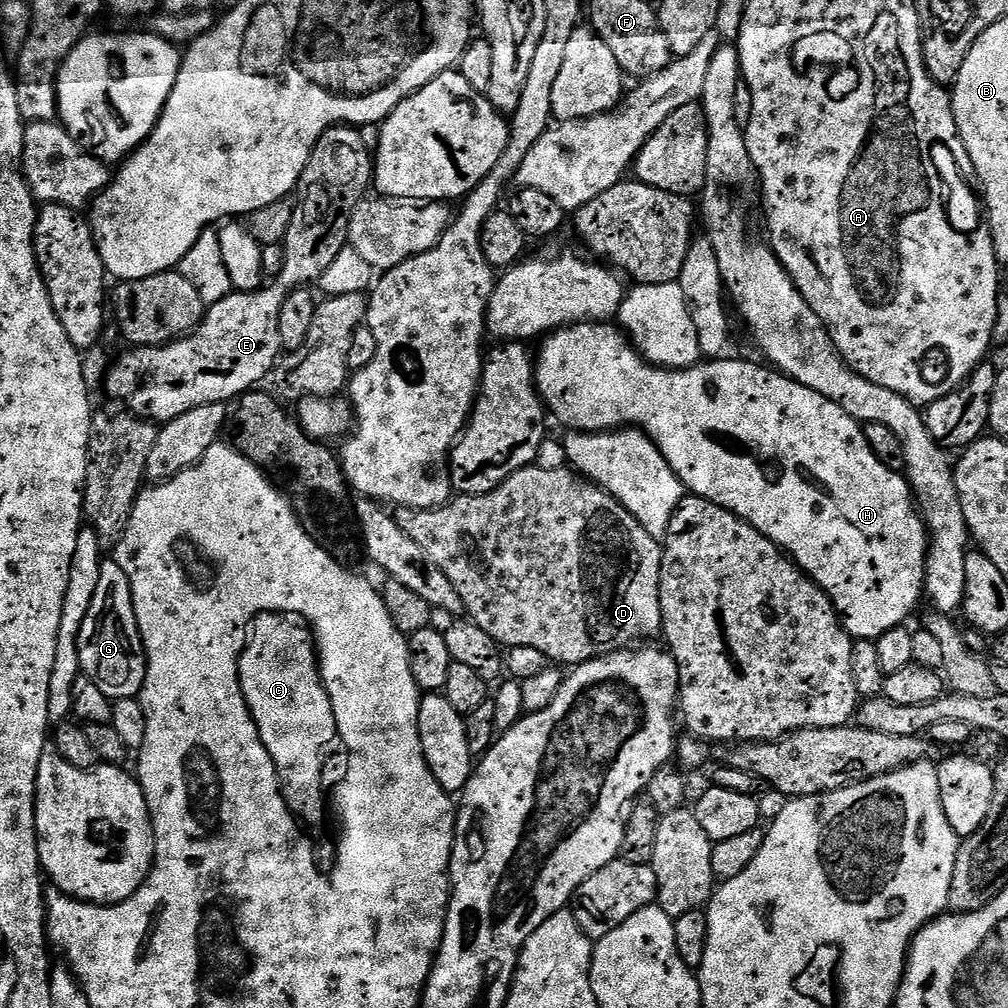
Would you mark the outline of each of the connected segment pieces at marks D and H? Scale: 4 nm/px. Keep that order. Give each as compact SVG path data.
M533 466L518 470L510 478L506 478L506 482L502 482L502 486L498 486L490 494L478 494L477 496L457 495L448 501L441 508L425 508L423 510L413 510L411 508L402 508L395 513L396 521L402 526L402 530L406 530L406 534L410 534L410 538L414 538L414 542L418 542L418 546L422 546L422 550L426 550L426 554L430 558L430 562L434 562L434 566L438 566L438 570L442 570L442 574L446 574L446 578L450 578L450 582L454 582L454 586L458 590L458 594L464 603L464 611L467 619L473 620L478 626L482 626L482 630L486 630L486 634L490 634L490 638L494 638L496 643L505 649L514 646L530 646L534 650L538 650L549 661L555 662L557 665L575 666L584 664L588 660L595 660L611 652L619 652L621 650L631 649L633 646L639 645L641 642L648 642L651 636L659 637L662 632L662 606L660 605L660 567L662 566L662 544L650 534L646 534L646 530L642 530L642 526L638 522L638 518L634 518L634 514L630 514L626 510L626 506L622 506L614 497L605 492L603 488L589 482L587 479L581 478L574 474L573 469L568 466L564 468L540 468L541 466Z
M585 322L570 324L566 328L558 328L555 332L543 337L544 345L534 356L534 375L536 388L540 392L545 409L552 412L572 432L610 432L635 426L645 432L656 443L658 450L666 458L666 462L674 470L674 474L685 489L693 496L704 496L710 502L730 510L739 520L744 520L754 530L758 530L770 542L779 546L780 551L795 560L801 570L823 590L836 607L836 614L849 636L856 640L877 640L886 630L901 627L904 619L916 608L916 603L922 600L924 590L924 559L928 557L928 530L920 516L911 488L907 479L897 469L887 468L877 458L874 450L864 437L864 430L859 420L856 420L840 404L830 398L802 386L791 380L782 372L773 370L763 363L751 364L748 360L728 360L729 358L708 358L696 364L693 368L662 368L648 363L636 351L631 340L619 327L608 322Z

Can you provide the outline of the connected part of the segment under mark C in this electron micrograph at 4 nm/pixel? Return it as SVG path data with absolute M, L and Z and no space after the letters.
M263 612L252 622L248 643L244 646L244 653L240 656L240 685L243 696L246 698L248 709L254 718L255 725L258 726L259 737L262 738L263 745L266 746L267 753L270 754L271 761L275 764L275 773L278 774L280 793L287 808L291 810L293 816L307 827L318 825L324 818L324 796L322 794L322 752L324 748L335 743L338 733L336 730L336 719L334 718L333 704L329 701L329 694L325 690L319 668L318 649L314 643L314 637L307 627L299 619L282 612Z

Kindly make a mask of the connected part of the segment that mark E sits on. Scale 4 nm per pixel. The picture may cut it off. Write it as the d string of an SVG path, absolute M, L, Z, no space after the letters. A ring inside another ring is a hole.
M337 126L328 128L322 134L322 138L318 138L318 142L314 146L314 150L310 154L310 158L306 162L306 166L300 175L300 181L296 183L294 193L294 203L292 206L292 217L290 218L290 230L286 230L284 235L284 265L282 270L267 286L258 288L255 292L238 292L231 291L228 296L222 298L221 301L207 305L203 320L200 321L199 328L195 332L190 332L186 336L181 336L179 340L173 340L170 344L161 344L154 348L146 348L143 346L133 347L132 352L128 352L125 356L120 356L116 360L116 365L108 372L108 377L104 380L104 388L117 400L117 405L123 406L127 411L134 413L141 418L147 418L153 422L167 422L178 418L178 414L186 414L186 410L194 410L198 406L206 406L207 404L223 404L232 402L241 394L253 391L264 380L264 375L271 373L275 369L278 361L282 356L282 345L280 343L280 311L282 310L282 302L286 302L286 298L296 288L302 288L311 285L313 282L319 282L322 274L326 274L328 267L334 262L334 258L338 258L338 254L342 254L342 250L349 247L348 227L350 226L350 218L352 212L360 204L361 200L369 195L370 189L374 184L374 160L370 155L370 149L362 144L359 137L359 127L356 126Z

